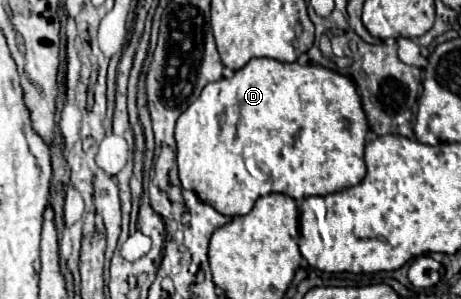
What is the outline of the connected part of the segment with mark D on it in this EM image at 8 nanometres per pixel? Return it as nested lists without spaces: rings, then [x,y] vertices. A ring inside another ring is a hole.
[[[252,58],[244,68],[236,70],[232,78],[222,78],[218,82],[210,82],[200,98],[188,106],[188,110],[182,112],[182,116],[176,122],[176,144],[178,144],[178,170],[180,170],[180,182],[182,188],[194,190],[200,198],[214,206],[220,214],[224,216],[242,216],[248,214],[254,208],[254,202],[260,196],[266,196],[270,192],[280,192],[286,194],[294,200],[302,200],[308,196],[324,196],[330,192],[338,192],[350,186],[356,186],[364,176],[366,176],[366,164],[364,164],[364,144],[366,144],[366,132],[369,131],[368,122],[366,122],[366,113],[360,102],[360,96],[352,84],[350,78],[336,74],[332,70],[326,70],[322,66],[300,66],[300,64],[284,64],[276,62],[272,58]]]

